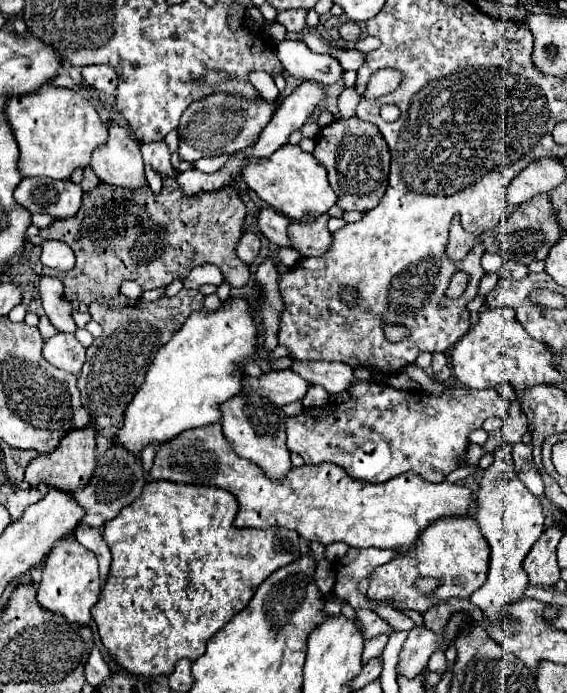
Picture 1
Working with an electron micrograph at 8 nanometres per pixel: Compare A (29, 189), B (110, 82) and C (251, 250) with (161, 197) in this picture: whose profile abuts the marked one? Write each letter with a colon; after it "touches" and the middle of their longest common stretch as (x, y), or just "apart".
A: touches (75, 213)
B: apart
C: touches (235, 251)

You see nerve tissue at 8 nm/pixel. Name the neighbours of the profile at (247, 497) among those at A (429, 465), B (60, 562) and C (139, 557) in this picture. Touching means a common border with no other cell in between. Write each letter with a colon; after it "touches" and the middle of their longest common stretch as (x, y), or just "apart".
A: touches (371, 481)
B: apart
C: touches (236, 501)

